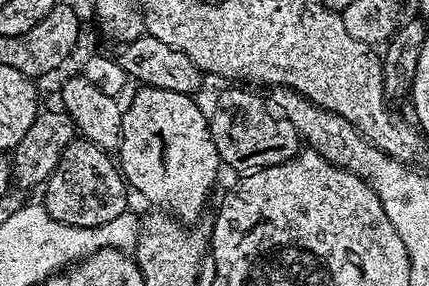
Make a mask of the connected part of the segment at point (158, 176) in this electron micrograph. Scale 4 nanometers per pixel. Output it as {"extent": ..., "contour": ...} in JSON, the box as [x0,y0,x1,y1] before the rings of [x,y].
{"extent":[118,86,222,222],"contour":[[[147,86],[135,89],[132,101],[123,109],[124,117],[120,127],[120,147],[118,149],[118,167],[129,189],[145,196],[151,207],[163,210],[167,215],[181,222],[196,222],[204,212],[204,203],[208,200],[208,191],[216,184],[216,175],[222,171],[218,150],[211,138],[209,117],[205,109],[195,104],[193,97],[186,92],[158,90]]]}

